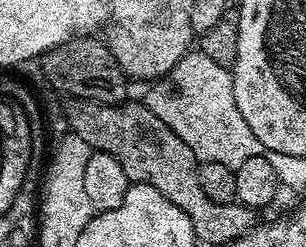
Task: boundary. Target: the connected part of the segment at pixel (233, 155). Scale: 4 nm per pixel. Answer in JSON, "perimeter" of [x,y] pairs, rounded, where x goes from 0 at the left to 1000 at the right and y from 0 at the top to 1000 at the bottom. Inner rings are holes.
{"perimeter":[[[624,202],[556,287],[549,332],[507,336],[493,356],[503,360],[471,393],[477,433],[497,445],[497,462],[510,462],[510,478],[523,478],[523,494],[536,494],[536,510],[549,510],[575,543],[588,543],[601,575],[614,575],[627,623],[650,656],[719,656],[768,684],[810,656],[810,640],[859,628],[850,559],[824,543],[810,494],[797,494],[797,462],[784,462],[784,429],[771,429],[765,312],[748,271],[693,251],[693,235],[680,235],[654,202]]]}

